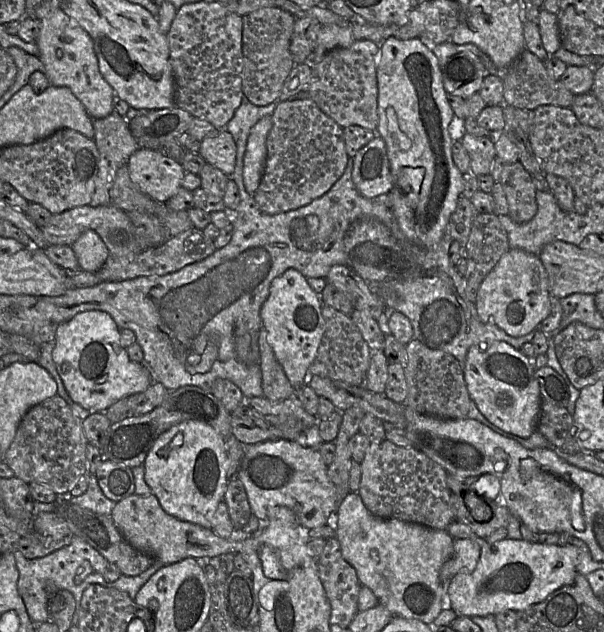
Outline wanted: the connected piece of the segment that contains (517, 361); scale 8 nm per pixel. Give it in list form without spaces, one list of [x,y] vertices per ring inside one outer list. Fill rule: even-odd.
[[[499,341],[471,346],[463,362],[467,389],[479,411],[493,425],[522,438],[536,431],[540,412],[541,395],[535,369],[531,358]]]

